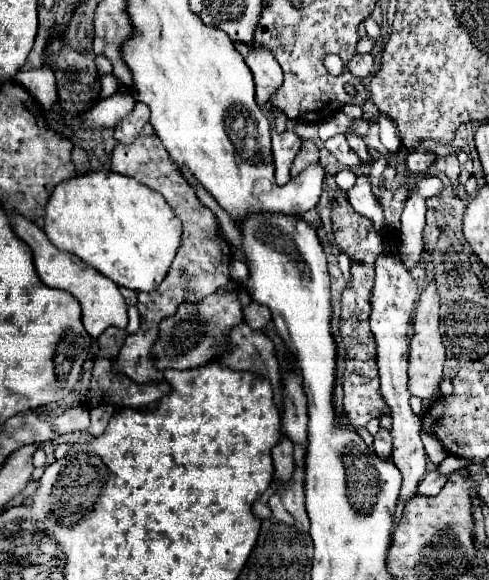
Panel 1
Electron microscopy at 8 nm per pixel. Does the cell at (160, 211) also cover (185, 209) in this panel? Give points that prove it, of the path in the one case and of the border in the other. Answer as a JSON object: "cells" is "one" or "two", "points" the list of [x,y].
{"cells":"two","points":[[135,181],[147,186],[150,190],[154,190],[154,192],[159,192],[181,220],[183,234],[182,243],[178,250]]}

